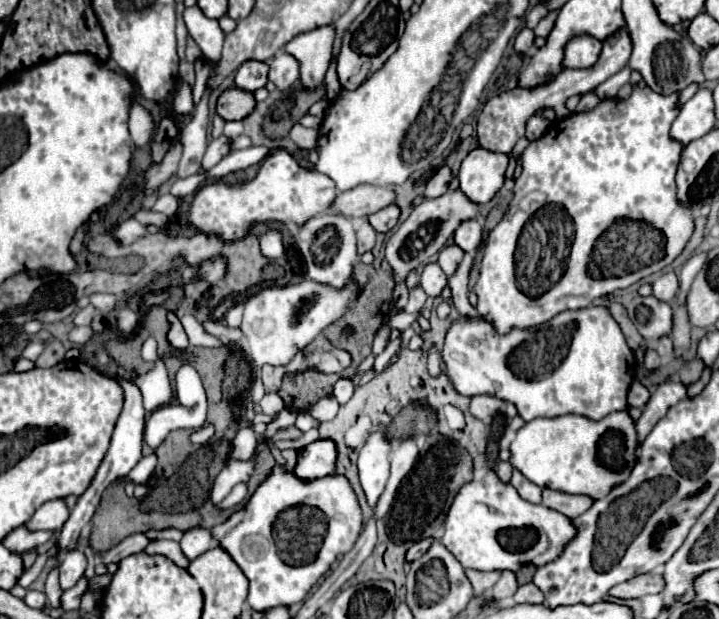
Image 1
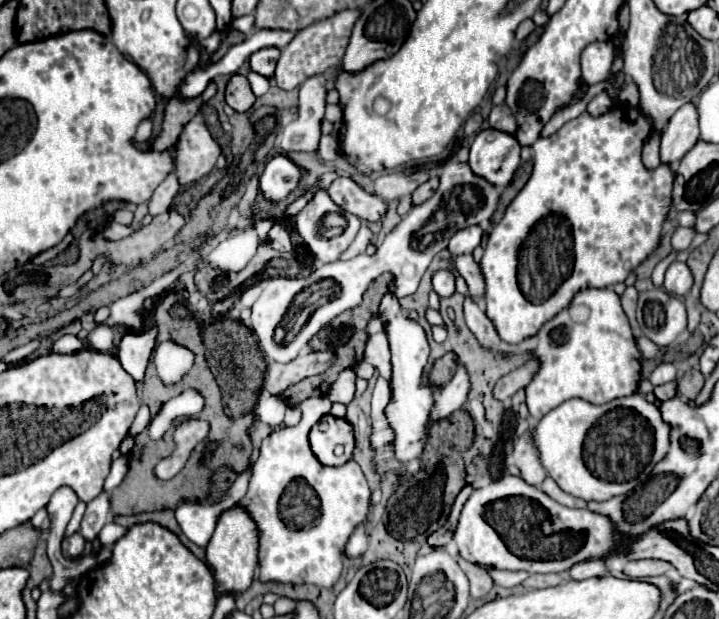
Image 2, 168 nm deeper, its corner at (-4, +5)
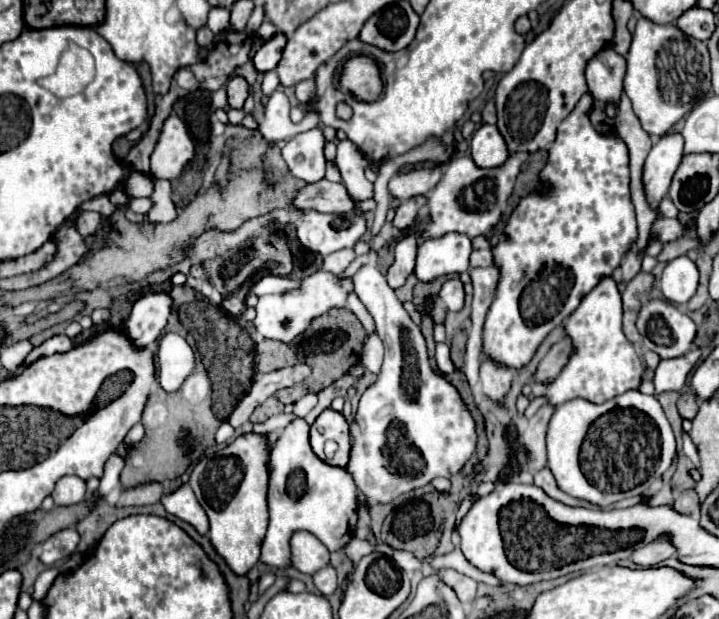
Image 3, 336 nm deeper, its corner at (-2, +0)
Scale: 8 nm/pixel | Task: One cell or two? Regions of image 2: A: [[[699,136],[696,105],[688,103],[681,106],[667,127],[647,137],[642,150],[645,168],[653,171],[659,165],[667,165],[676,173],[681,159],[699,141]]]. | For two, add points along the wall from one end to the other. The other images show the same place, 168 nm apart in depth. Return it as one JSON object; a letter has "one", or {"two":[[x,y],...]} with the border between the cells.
{"A":{"two":[[662,131],[658,146],[661,164]]}}

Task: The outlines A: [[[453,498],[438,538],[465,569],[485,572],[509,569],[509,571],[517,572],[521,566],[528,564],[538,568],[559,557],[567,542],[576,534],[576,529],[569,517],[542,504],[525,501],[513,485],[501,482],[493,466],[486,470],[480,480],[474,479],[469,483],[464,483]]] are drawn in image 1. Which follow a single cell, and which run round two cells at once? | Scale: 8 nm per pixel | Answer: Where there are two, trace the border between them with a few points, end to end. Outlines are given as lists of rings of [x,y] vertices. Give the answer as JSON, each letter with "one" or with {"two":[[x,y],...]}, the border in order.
{"A":"one"}

